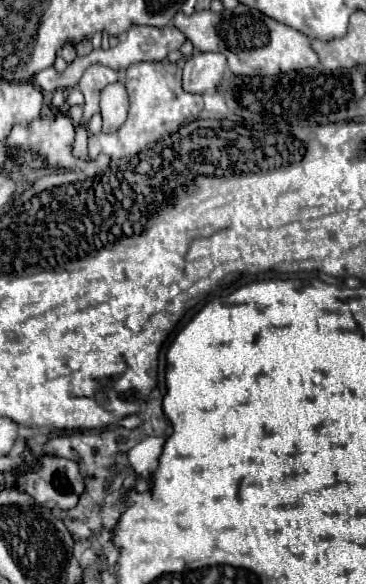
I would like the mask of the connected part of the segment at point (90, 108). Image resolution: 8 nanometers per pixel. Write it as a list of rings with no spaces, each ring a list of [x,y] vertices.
[[[93,64],[85,70],[85,74],[79,80],[79,90],[85,96],[85,106],[83,106],[83,118],[81,124],[85,126],[93,114],[99,112],[99,94],[107,84],[113,84],[119,80],[119,70],[113,70],[109,66]]]

